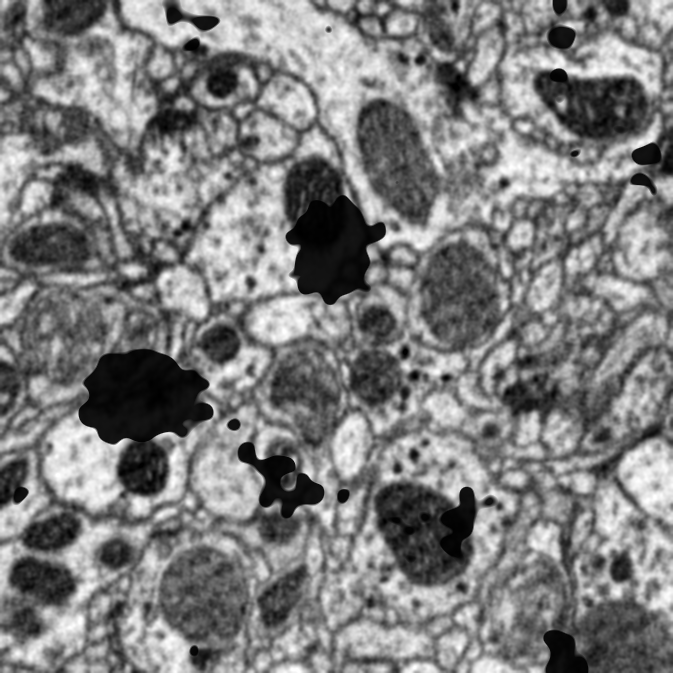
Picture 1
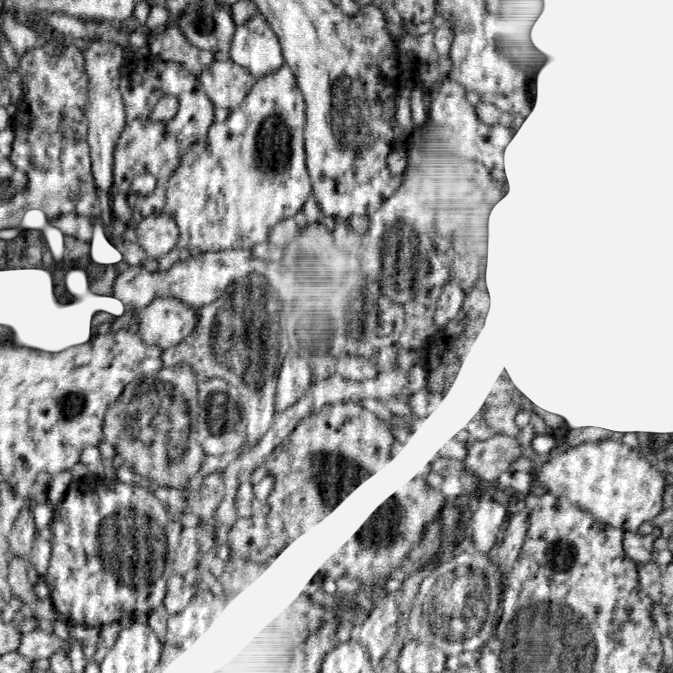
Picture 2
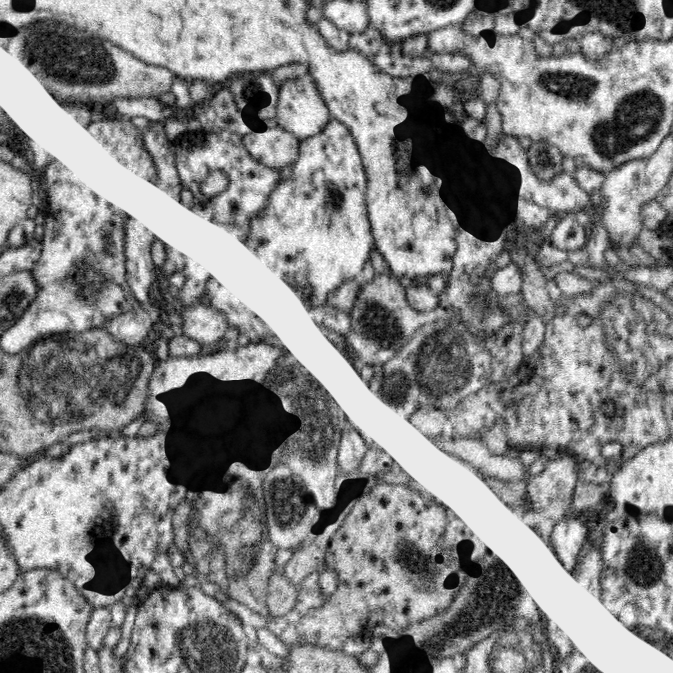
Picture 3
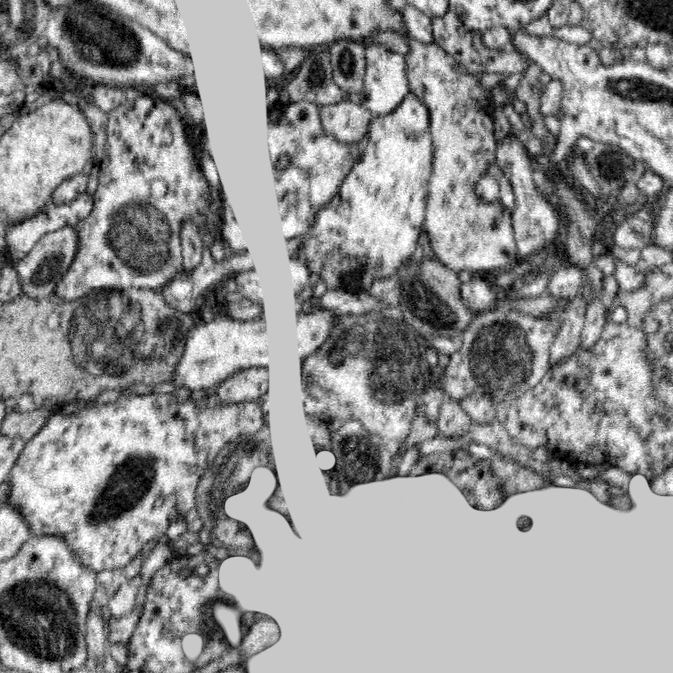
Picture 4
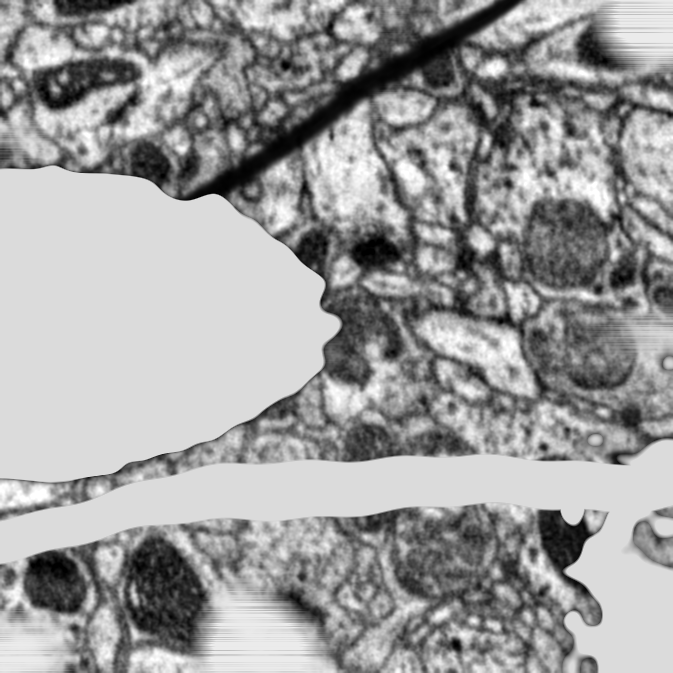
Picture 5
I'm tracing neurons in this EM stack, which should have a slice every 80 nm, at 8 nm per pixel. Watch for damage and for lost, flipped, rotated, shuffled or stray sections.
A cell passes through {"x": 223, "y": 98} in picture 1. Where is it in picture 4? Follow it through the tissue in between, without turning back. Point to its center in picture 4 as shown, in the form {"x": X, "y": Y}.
{"x": 349, "y": 60}

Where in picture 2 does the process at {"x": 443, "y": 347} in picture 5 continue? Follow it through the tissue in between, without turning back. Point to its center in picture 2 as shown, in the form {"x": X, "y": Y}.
{"x": 198, "y": 281}

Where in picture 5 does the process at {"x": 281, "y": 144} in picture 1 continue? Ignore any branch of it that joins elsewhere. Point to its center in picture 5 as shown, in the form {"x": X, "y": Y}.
{"x": 398, "y": 108}

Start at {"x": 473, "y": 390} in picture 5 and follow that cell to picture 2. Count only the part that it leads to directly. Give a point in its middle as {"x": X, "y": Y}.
{"x": 165, "y": 322}

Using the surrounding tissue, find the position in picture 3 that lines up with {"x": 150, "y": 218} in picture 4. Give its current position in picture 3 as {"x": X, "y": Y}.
{"x": 98, "y": 261}

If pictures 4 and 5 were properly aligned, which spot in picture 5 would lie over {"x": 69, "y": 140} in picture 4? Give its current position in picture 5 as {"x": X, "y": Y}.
{"x": 644, "y": 153}

